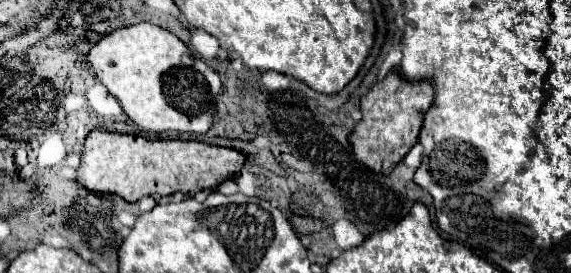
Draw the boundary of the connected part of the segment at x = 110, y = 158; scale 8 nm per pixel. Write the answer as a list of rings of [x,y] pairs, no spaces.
[[[94,130],[88,134],[86,144],[82,148],[82,162],[78,168],[78,182],[88,188],[90,192],[110,192],[122,196],[126,202],[136,202],[142,196],[152,196],[154,200],[160,200],[162,196],[170,196],[176,192],[184,194],[196,194],[206,188],[218,188],[228,178],[234,178],[240,174],[242,166],[246,162],[246,154],[234,148],[220,148],[220,146],[208,146],[198,140],[182,142],[182,140],[146,140],[140,136],[130,134],[116,134],[116,132],[102,132]]]

